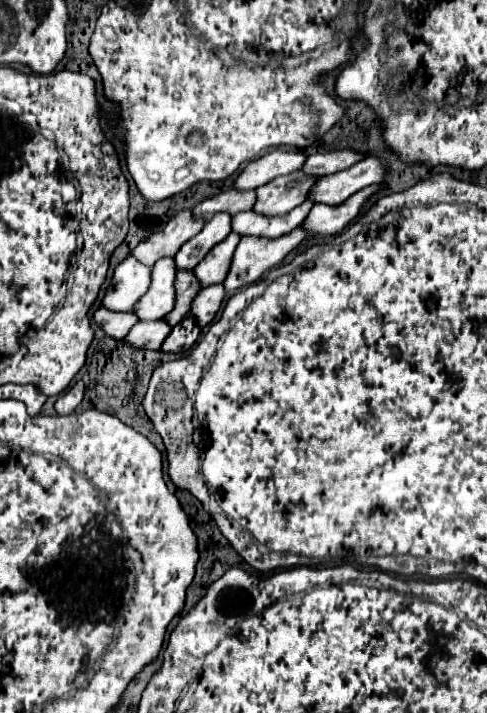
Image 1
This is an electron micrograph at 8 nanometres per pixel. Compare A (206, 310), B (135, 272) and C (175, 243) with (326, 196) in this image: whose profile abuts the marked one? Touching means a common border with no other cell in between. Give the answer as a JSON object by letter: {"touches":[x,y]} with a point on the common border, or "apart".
{"A":"apart","B":"apart","C":"apart"}

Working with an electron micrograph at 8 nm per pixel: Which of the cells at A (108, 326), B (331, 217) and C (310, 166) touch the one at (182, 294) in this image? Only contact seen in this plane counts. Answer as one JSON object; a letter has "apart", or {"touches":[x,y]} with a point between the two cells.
{"A":"apart","B":"apart","C":"apart"}

